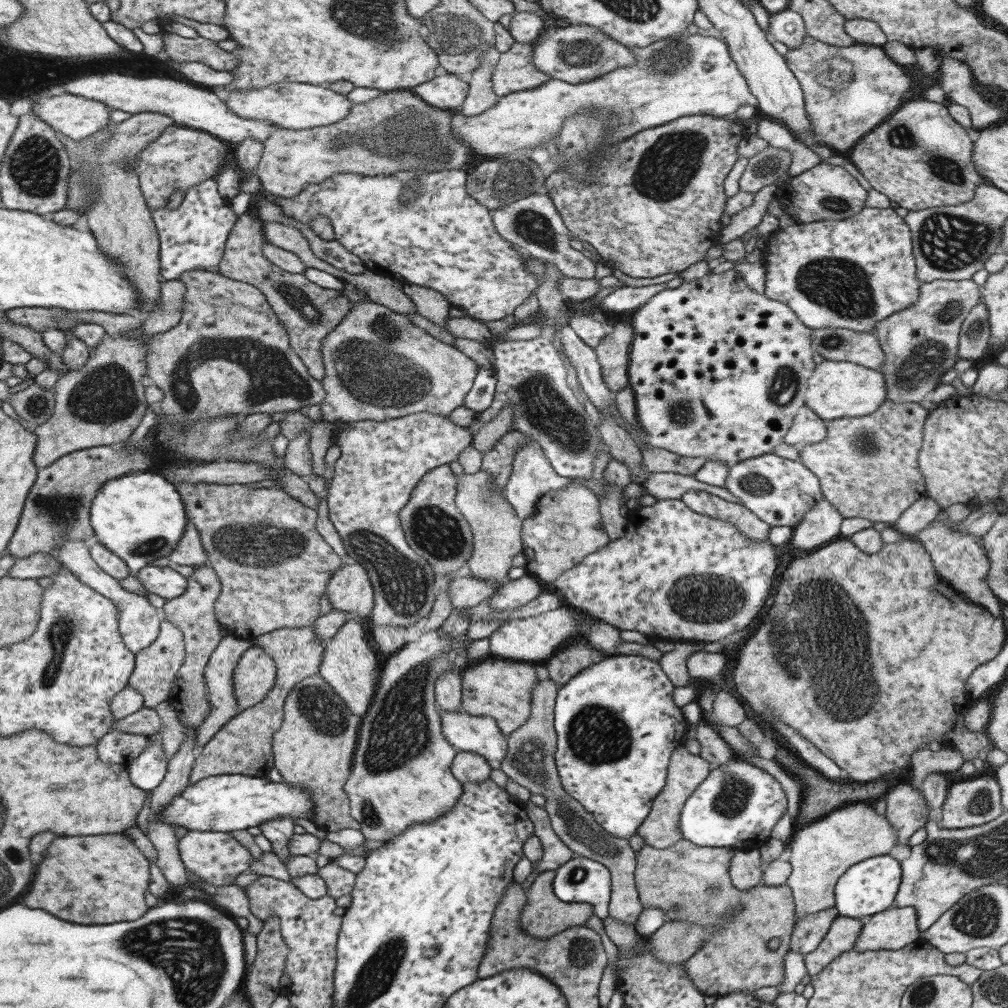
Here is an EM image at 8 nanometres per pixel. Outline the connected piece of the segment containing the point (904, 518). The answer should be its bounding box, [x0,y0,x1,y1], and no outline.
[891,496,940,539]

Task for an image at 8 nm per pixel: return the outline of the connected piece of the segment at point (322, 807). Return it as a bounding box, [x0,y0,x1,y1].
[272,674,360,832]

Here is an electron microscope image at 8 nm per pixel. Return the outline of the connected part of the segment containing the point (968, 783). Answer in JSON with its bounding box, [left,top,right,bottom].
[939,775,1002,828]

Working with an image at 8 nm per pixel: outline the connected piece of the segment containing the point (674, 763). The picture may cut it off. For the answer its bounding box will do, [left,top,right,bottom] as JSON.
[636,746,710,848]

